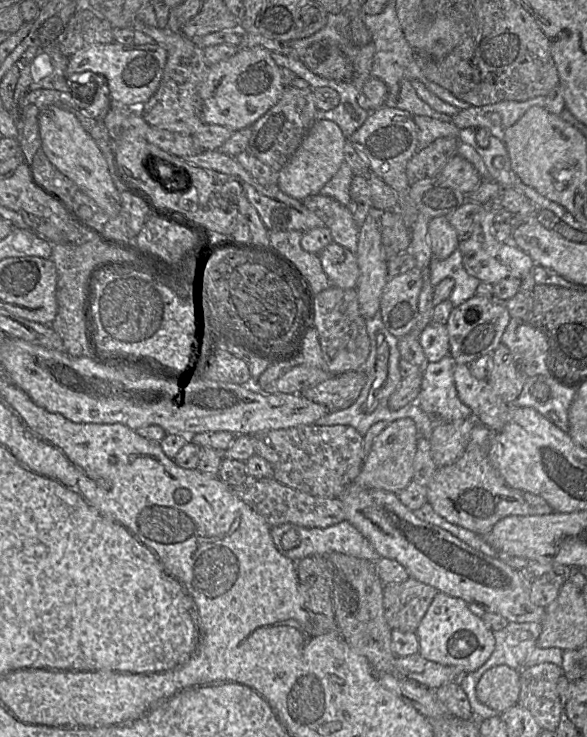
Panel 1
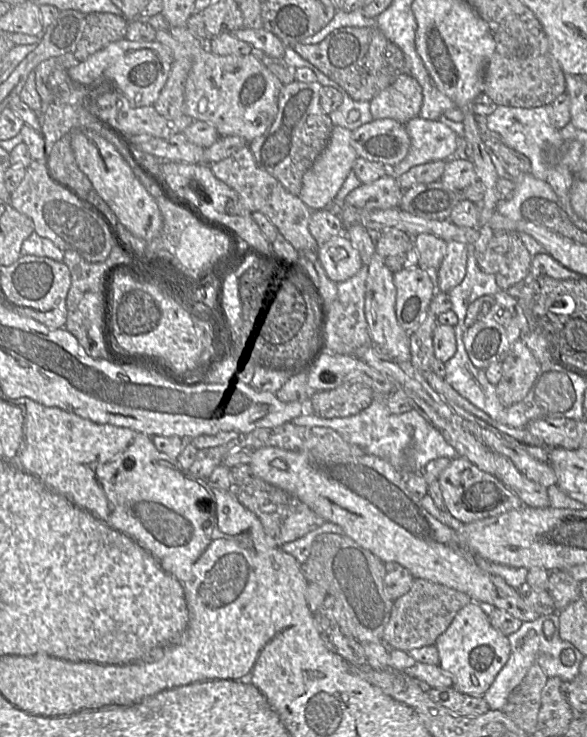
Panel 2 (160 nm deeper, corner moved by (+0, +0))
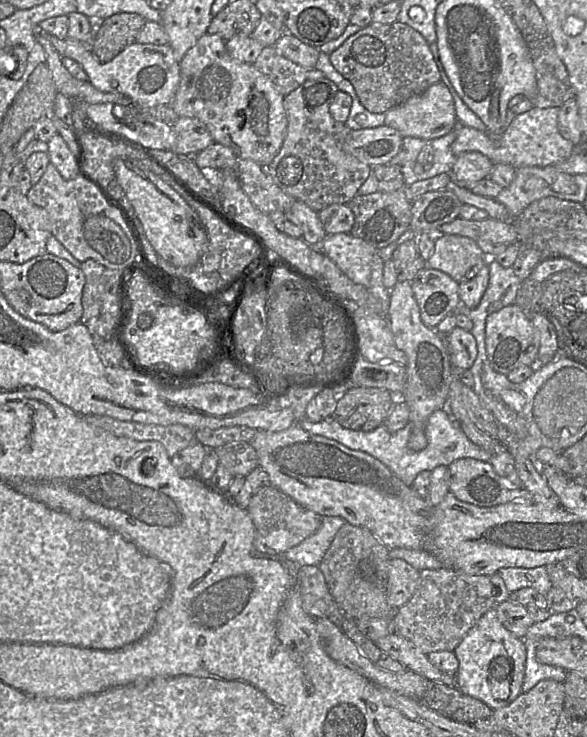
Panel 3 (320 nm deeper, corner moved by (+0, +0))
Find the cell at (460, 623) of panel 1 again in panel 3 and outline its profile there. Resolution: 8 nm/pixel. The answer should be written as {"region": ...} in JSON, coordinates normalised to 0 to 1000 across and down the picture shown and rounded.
{"region":[[[842,825],[814,841],[772,886],[782,898],[773,929],[790,942],[833,958],[838,965],[862,959],[891,939],[894,874],[891,867],[879,866],[859,852]]]}

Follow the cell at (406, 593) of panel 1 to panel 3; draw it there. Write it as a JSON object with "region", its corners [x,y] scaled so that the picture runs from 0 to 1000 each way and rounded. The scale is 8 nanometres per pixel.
{"region":[[[772,771],[714,775],[716,791],[698,814],[673,828],[670,858],[697,868],[722,887],[768,883],[814,841],[847,820],[835,782],[799,780]]]}

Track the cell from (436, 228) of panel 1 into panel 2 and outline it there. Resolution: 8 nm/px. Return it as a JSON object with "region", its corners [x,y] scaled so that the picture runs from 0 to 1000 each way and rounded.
{"region":[[[761,328],[758,347],[744,368],[738,369],[744,395],[763,398],[787,383],[794,372],[797,346],[797,334],[790,328]]]}

